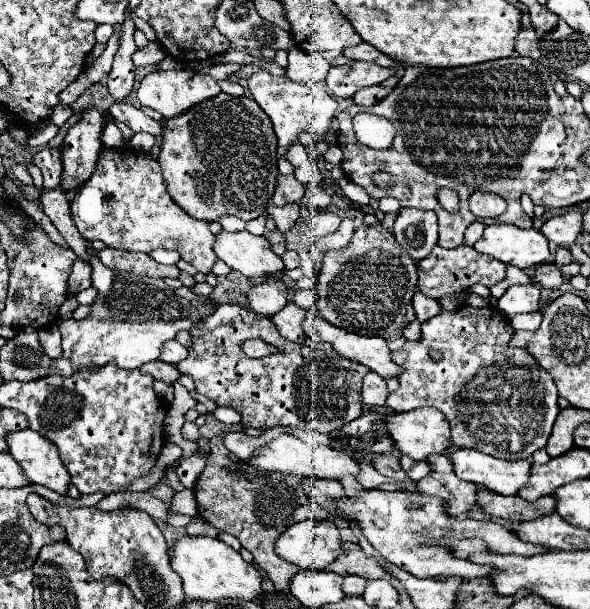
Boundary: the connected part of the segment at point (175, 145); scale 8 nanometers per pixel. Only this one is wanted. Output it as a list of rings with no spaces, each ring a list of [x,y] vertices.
[[[219,94],[207,102],[201,102],[185,114],[161,120],[163,142],[159,164],[163,168],[163,178],[167,192],[177,206],[181,206],[189,216],[199,220],[219,220],[223,216],[237,216],[245,222],[265,214],[265,208],[275,192],[277,182],[277,138],[267,114],[253,98],[235,98],[229,94]]]

